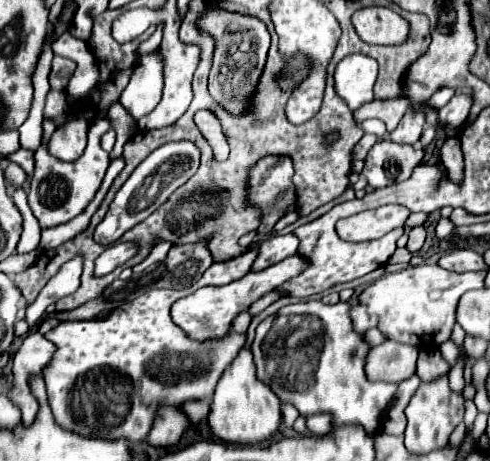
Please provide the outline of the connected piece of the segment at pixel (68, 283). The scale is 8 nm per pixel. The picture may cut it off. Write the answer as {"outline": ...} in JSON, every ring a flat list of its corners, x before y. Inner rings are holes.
{"outline":[[77,255,72,260,66,262,59,272,47,282,43,292,39,292,35,302,27,306,27,324,29,326,37,326,49,304,53,304,59,298,75,292,80,286,82,271,83,258,81,255]]}

